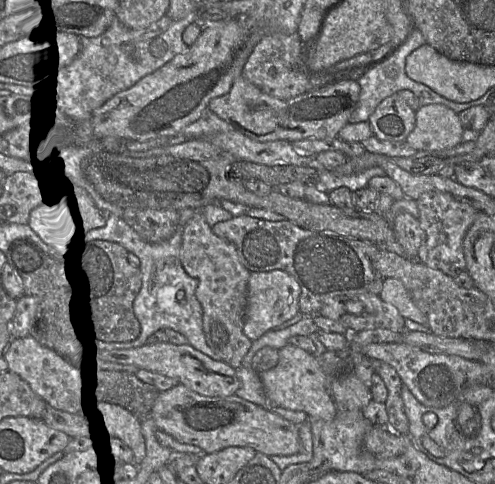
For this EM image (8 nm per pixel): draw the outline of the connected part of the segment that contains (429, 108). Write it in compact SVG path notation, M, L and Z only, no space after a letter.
M428 104L415 111L415 127L405 141L416 151L439 151L462 142L459 116L443 104Z

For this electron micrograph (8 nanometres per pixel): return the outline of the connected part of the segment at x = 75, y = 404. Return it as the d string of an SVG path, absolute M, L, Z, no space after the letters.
M32 336L12 339L3 356L8 362L9 371L19 375L52 407L78 412L88 403L92 377L56 351L42 346Z

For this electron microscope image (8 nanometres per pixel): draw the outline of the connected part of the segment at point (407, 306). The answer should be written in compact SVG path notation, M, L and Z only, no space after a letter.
M396 278L384 279L379 297L382 301L395 307L404 319L410 319L422 326L427 326L427 318L414 304L400 280Z

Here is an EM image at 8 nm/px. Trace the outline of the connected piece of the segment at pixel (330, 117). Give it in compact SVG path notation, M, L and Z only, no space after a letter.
M241 74L233 81L228 93L209 102L208 109L233 129L258 142L333 139L349 123L349 117L359 101L360 89L357 80L342 78L332 85L282 100L266 94Z

